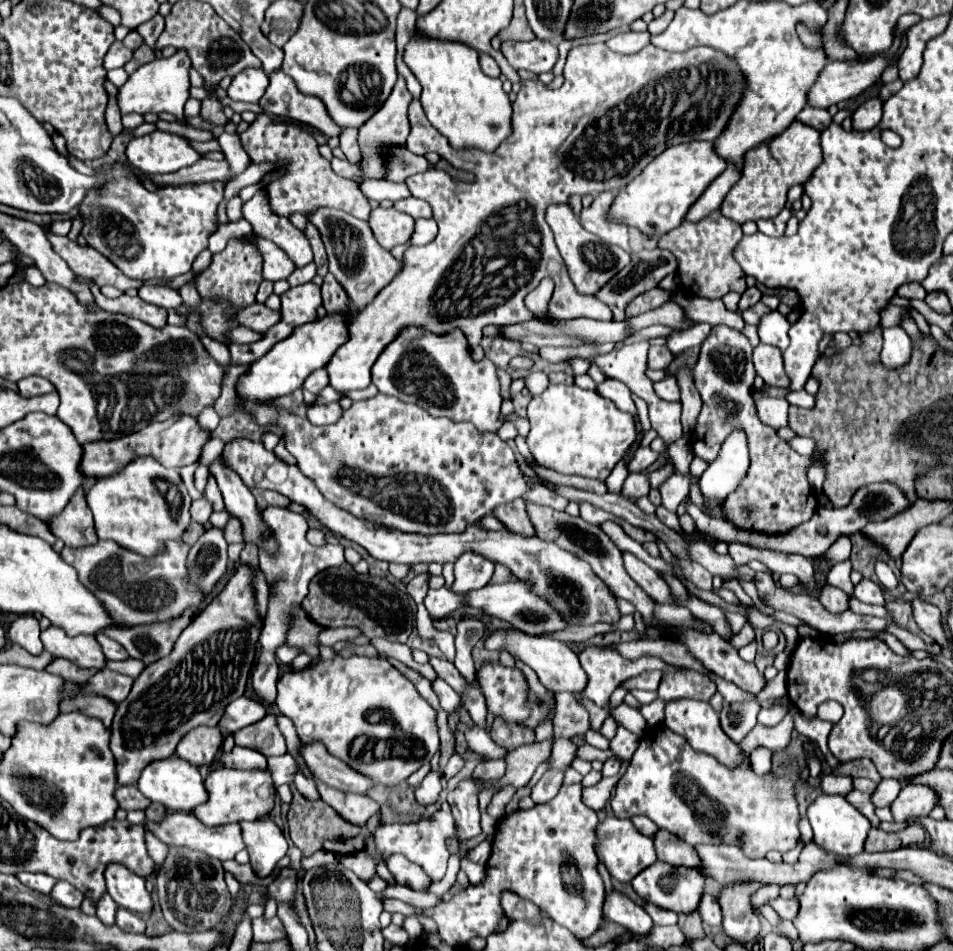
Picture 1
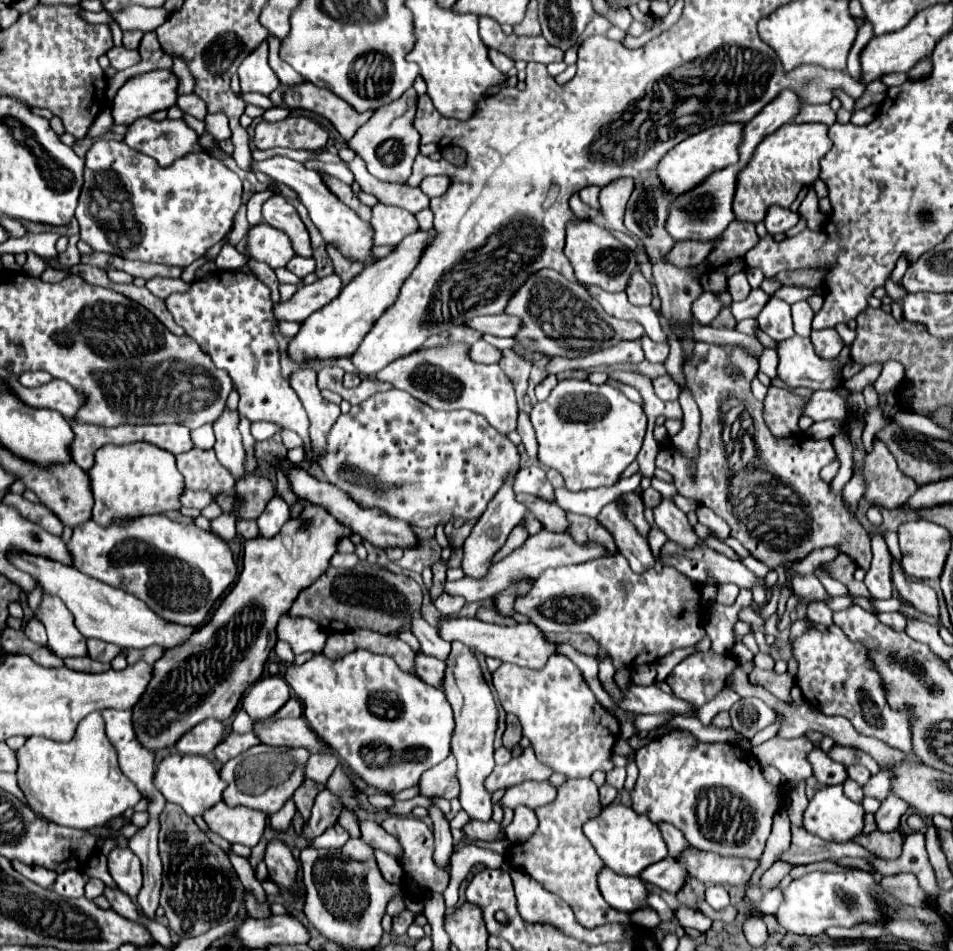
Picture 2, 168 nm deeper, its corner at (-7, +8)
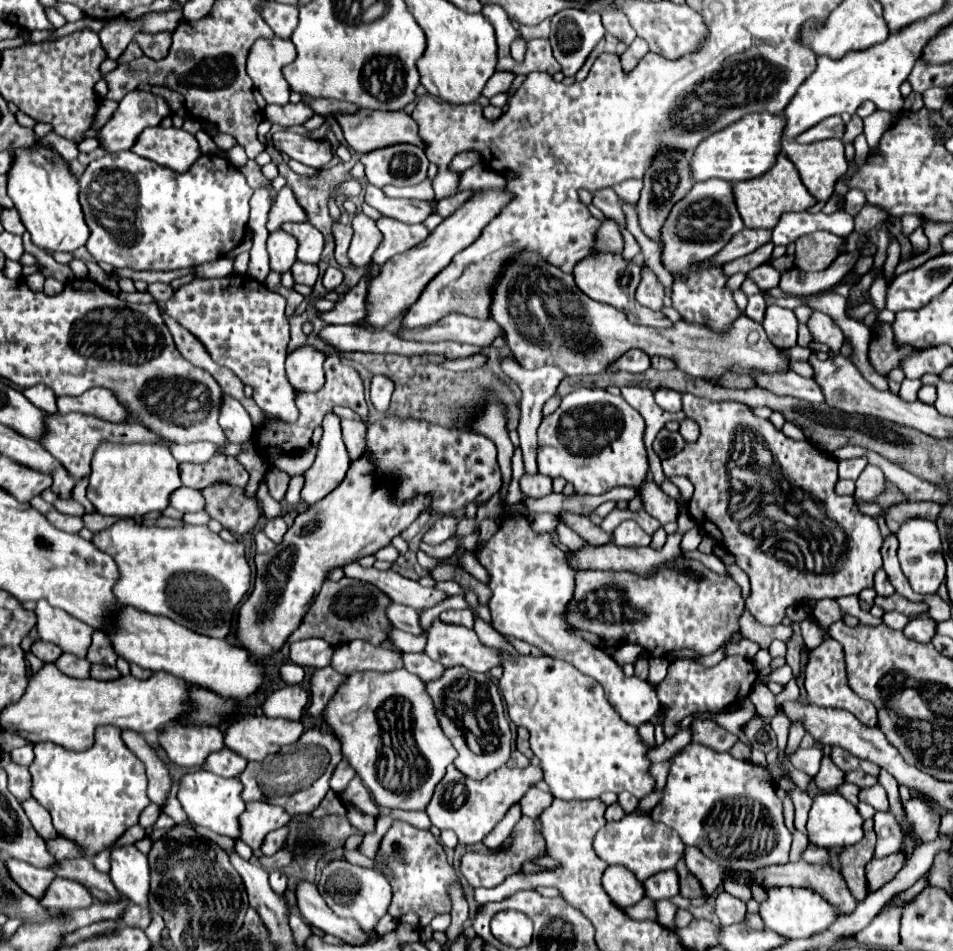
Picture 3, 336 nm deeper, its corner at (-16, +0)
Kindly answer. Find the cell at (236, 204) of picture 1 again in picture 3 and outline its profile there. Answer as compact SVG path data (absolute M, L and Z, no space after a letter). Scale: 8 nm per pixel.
M284 186L278 192L278 196L276 196L276 200L274 200L272 208L270 208L270 214L268 214L268 232L280 230L280 226L284 222L306 222L306 220L308 220L306 212L296 202L296 196L294 196L292 188Z

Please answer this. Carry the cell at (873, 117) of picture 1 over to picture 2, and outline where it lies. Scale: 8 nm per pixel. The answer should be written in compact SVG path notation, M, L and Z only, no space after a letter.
M871 104L871 106L863 108L863 110L855 110L853 116L851 116L851 122L853 124L869 124L877 114L879 114L879 106Z

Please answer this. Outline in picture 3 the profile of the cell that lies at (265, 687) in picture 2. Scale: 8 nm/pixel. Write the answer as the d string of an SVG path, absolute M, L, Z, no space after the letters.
M288 684L270 692L262 704L266 716L280 716L288 720L298 720L302 710L306 708L310 698L310 690L302 684Z

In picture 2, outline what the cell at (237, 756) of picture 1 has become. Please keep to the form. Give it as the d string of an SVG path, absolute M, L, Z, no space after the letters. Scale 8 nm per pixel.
M231 732L221 744L215 746L213 756L215 756L215 760L219 764L225 764L225 762L229 762L231 758L239 756L241 752L245 752L247 748L251 748L255 744L261 744L261 740L255 740L253 732L249 732L249 734L235 734L235 732Z

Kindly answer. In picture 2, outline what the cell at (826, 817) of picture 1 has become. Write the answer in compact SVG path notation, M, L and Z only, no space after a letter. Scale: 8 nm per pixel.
M827 786L809 802L803 824L823 840L849 842L863 832L863 816L863 806L849 800L841 786Z

